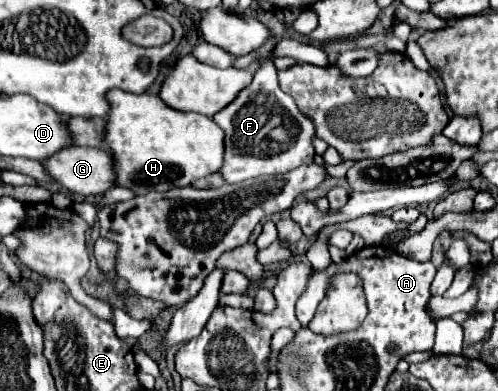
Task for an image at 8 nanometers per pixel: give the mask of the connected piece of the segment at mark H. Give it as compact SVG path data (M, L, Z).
M114 89L110 91L108 99L112 109L106 125L106 149L114 151L114 157L118 159L118 185L130 187L136 195L146 195L146 191L166 191L170 187L184 187L190 185L194 179L202 179L220 171L224 163L224 131L214 123L212 117L176 111L152 93L136 95L122 89Z

